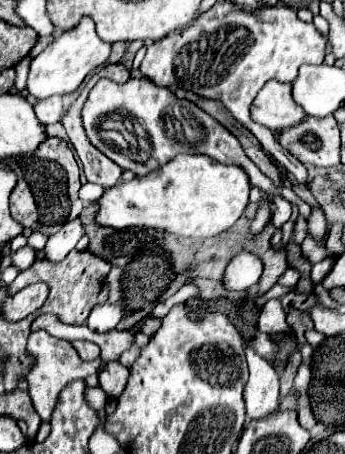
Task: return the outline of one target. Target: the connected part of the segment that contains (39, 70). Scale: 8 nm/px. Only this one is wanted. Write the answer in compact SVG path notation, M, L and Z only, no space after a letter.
M84 17L78 27L64 31L56 37L40 55L32 59L26 89L34 99L48 99L50 95L66 95L78 89L88 73L102 67L110 57L110 43L104 43L96 35L96 27L90 17Z

